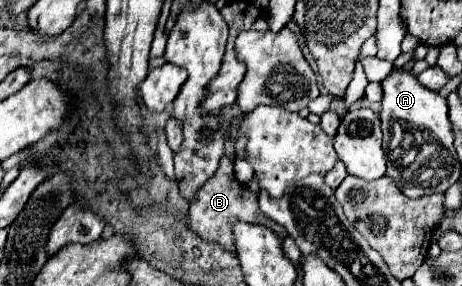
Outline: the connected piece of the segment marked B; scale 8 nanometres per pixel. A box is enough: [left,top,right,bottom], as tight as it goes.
[189,143,285,251]

